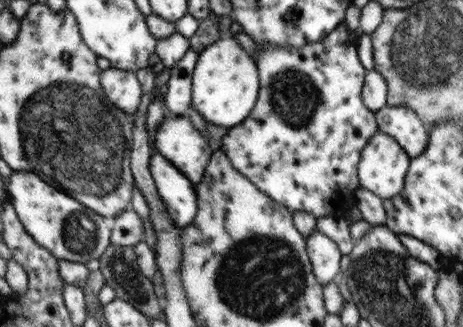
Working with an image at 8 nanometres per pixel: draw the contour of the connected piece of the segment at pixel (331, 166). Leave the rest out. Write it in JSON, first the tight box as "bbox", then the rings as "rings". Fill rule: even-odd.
{"bbox":[221,23,379,219],"rings":[[[340,23],[330,34],[327,34],[322,40],[304,45],[302,48],[291,46],[279,47],[278,45],[257,44],[257,53],[255,54],[255,63],[259,74],[259,96],[251,113],[236,126],[227,130],[222,136],[221,150],[231,160],[231,165],[240,171],[252,184],[255,184],[264,194],[285,206],[291,213],[297,210],[309,212],[317,219],[322,216],[345,216],[356,205],[356,190],[361,187],[358,176],[358,165],[361,159],[361,152],[368,144],[368,141],[379,131],[375,112],[364,106],[362,101],[362,88],[367,72],[356,52],[356,45],[359,32],[348,28],[346,23]]]}

